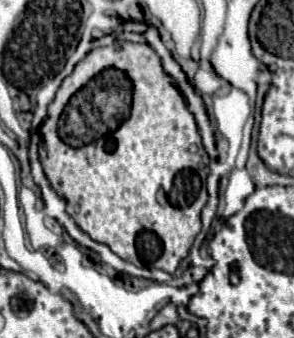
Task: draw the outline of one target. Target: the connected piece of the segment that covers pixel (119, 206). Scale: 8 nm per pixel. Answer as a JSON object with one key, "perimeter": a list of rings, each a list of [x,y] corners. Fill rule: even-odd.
{"perimeter":[[[115,39],[109,47],[97,47],[75,65],[73,73],[63,81],[55,99],[71,99],[91,77],[107,67],[121,69],[133,81],[133,107],[129,119],[111,135],[113,143],[107,147],[107,139],[97,139],[85,147],[73,149],[65,145],[55,127],[55,119],[47,117],[41,125],[43,147],[39,151],[43,169],[51,187],[67,201],[67,213],[73,221],[95,241],[111,247],[119,257],[135,263],[137,267],[163,269],[173,273],[181,259],[187,257],[195,235],[201,231],[201,209],[207,203],[205,179],[209,171],[209,157],[203,149],[201,135],[193,113],[187,107],[185,97],[173,85],[171,77],[163,71],[161,59],[147,43],[129,43]]]}

